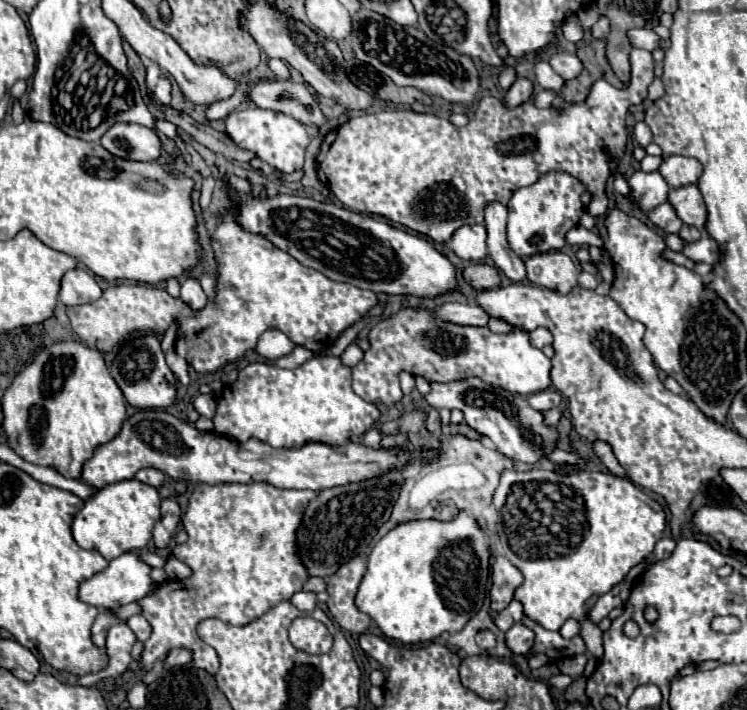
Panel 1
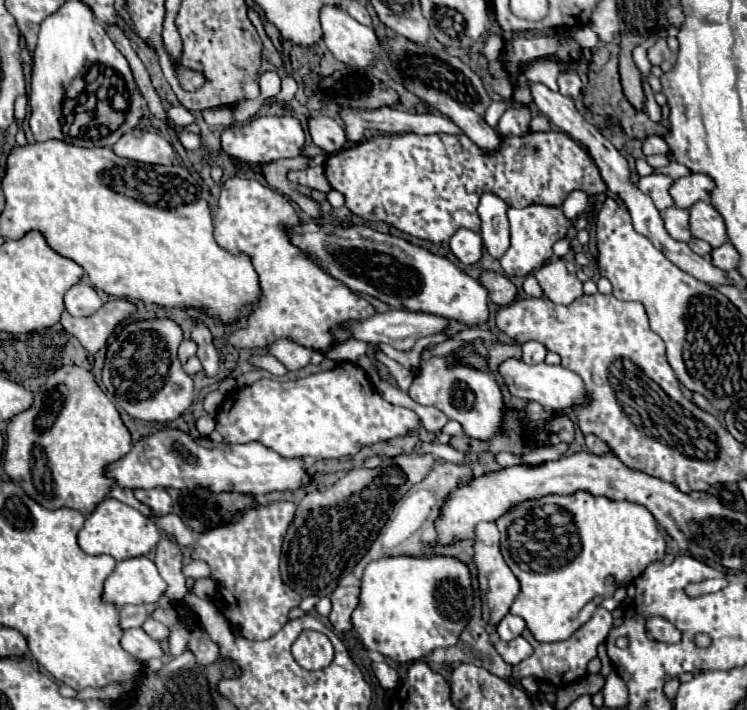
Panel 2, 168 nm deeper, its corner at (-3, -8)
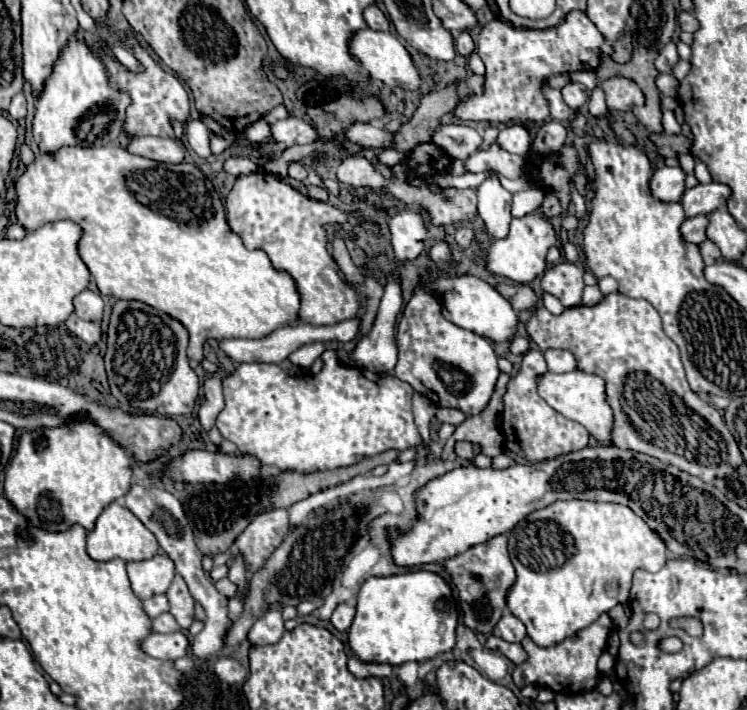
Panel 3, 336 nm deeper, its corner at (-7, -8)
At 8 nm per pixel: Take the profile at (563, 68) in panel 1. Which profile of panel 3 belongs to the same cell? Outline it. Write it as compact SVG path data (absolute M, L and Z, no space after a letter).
M568 82L568 84L562 88L562 98L564 98L564 102L566 102L570 108L580 108L582 104L588 102L588 96L590 96L590 92L586 90L584 84Z

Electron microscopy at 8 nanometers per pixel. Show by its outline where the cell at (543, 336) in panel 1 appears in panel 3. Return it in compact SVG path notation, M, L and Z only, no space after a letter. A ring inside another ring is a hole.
M530 348L528 352L524 352L524 360L522 360L522 368L518 370L518 376L510 380L508 392L504 394L504 414L502 414L504 432L502 434L504 434L506 448L512 454L518 454L530 462L548 460L548 458L556 458L560 454L580 450L590 440L590 434L586 432L586 428L582 424L564 418L538 396L536 378L542 372L546 372L544 354L536 348ZM516 444L518 444L518 448L516 448Z

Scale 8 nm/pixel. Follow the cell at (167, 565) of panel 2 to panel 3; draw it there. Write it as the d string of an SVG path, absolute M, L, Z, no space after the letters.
M176 572L168 592L166 592L168 600L170 600L170 614L176 618L176 622L180 624L182 630L188 630L188 626L194 620L194 598L186 586L186 582L182 580L182 576Z

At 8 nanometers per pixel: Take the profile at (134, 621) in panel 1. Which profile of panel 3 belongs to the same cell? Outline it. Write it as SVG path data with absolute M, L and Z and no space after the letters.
M160 614L158 618L152 620L152 632L176 632L176 630L180 630L178 622L170 614Z

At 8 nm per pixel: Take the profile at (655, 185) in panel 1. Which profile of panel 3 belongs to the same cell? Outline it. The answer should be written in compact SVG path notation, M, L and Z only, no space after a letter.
M660 168L650 178L650 192L660 202L680 202L684 192L684 172L682 168Z

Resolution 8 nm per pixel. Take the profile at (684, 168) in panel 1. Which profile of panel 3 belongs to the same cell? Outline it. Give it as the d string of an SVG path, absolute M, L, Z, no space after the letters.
M720 182L710 184L698 184L694 188L684 190L684 196L680 200L686 216L698 216L698 214L710 214L714 208L726 204L730 196L730 188Z

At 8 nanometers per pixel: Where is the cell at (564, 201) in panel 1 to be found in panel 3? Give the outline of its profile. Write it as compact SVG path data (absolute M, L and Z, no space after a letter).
M530 212L522 218L512 218L510 234L506 240L494 240L488 252L488 270L510 278L520 284L530 284L536 276L546 270L546 252L550 246L556 244L556 232L552 224L542 218L538 212Z

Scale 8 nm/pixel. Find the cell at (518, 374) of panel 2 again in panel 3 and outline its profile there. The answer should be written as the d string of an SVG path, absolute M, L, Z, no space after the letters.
M580 370L564 372L564 374L554 374L546 372L538 376L538 394L562 416L580 422L592 438L598 442L608 442L610 440L610 430L612 430L612 410L606 404L606 394L604 394L604 380L594 374L586 374Z

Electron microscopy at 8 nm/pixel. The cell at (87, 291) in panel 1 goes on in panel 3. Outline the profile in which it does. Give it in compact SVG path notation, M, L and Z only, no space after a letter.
M84 290L74 298L74 312L82 318L82 320L102 320L102 312L104 312L104 302L100 298L98 292L92 290Z

